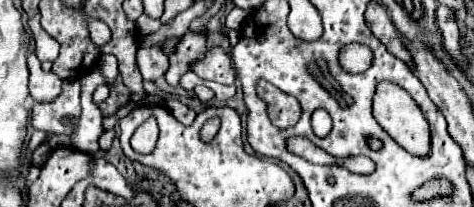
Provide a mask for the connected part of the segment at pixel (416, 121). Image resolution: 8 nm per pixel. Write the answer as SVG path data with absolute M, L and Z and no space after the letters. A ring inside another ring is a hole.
M387 81L377 85L377 93L373 97L373 117L391 135L391 139L395 139L407 153L411 155L429 153L429 123L423 117L419 105L399 85L393 85Z

